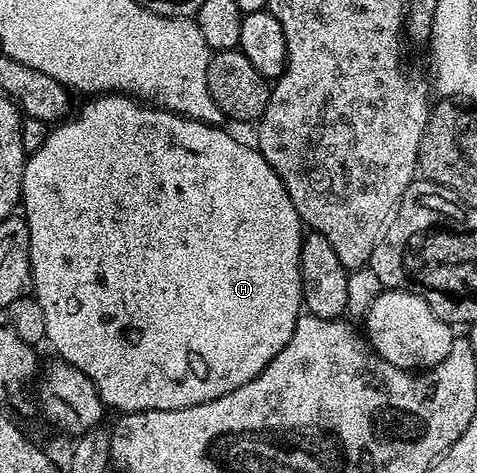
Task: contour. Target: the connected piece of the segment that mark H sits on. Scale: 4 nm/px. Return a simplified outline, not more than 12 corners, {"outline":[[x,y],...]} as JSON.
{"outline":[[99,93],[26,160],[33,298],[114,413],[255,379],[304,224]]}

